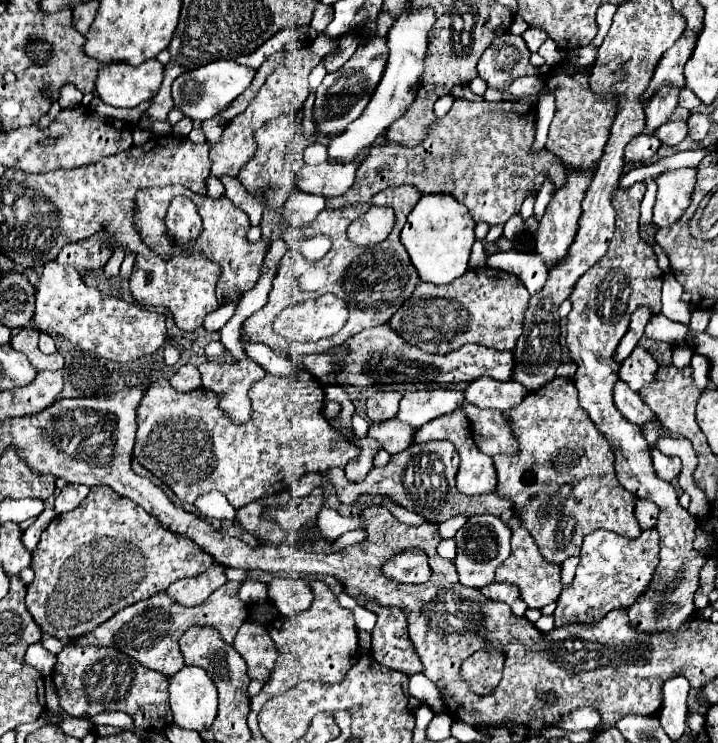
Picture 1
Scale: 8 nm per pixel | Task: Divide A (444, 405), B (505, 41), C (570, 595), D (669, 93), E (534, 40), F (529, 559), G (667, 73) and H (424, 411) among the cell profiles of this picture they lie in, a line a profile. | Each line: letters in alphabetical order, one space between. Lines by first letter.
A H
B
C
D
E
F
G

